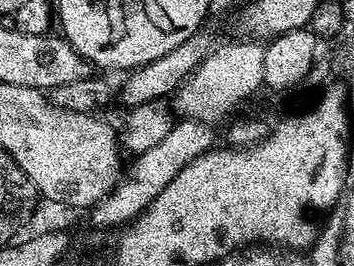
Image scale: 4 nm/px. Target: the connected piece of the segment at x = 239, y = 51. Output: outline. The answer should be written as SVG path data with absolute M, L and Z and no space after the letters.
M255 40L243 41L247 42L227 42L224 46L216 45L212 49L211 55L175 91L173 95L173 110L176 115L185 116L194 122L216 124L215 122L221 121L234 106L241 105L250 94L255 94L258 90L261 90L263 86L263 65L265 64L263 46Z

